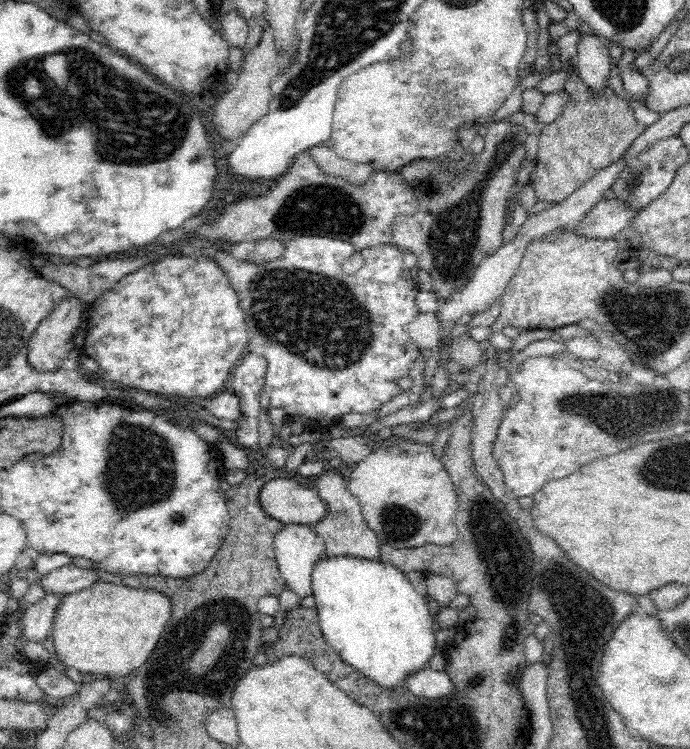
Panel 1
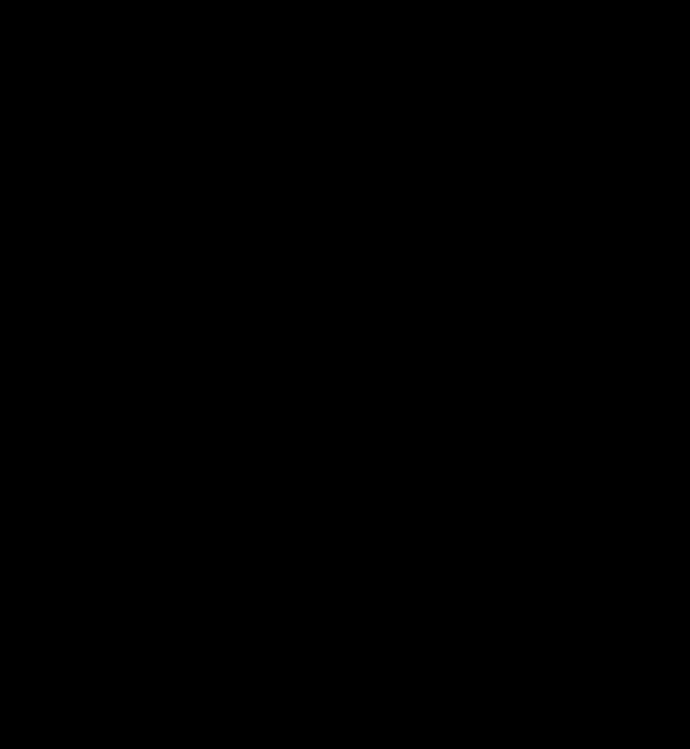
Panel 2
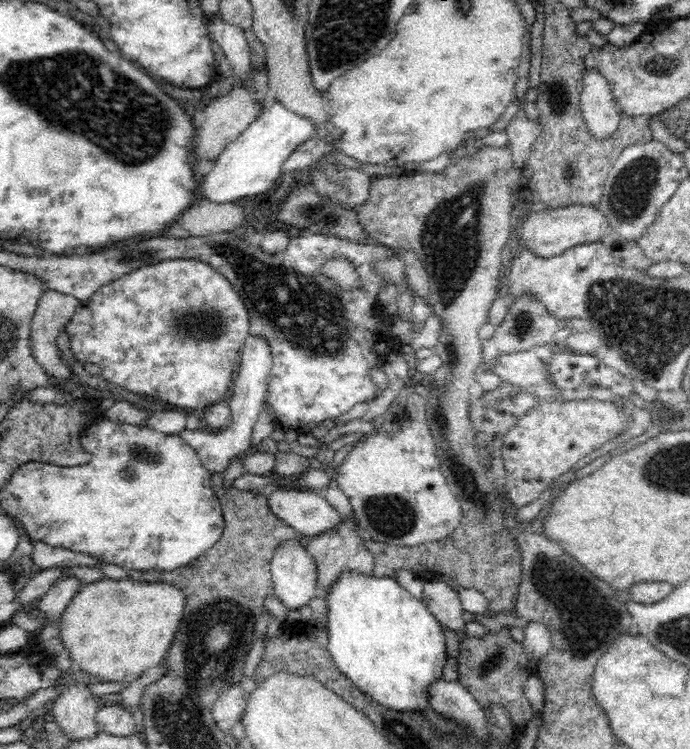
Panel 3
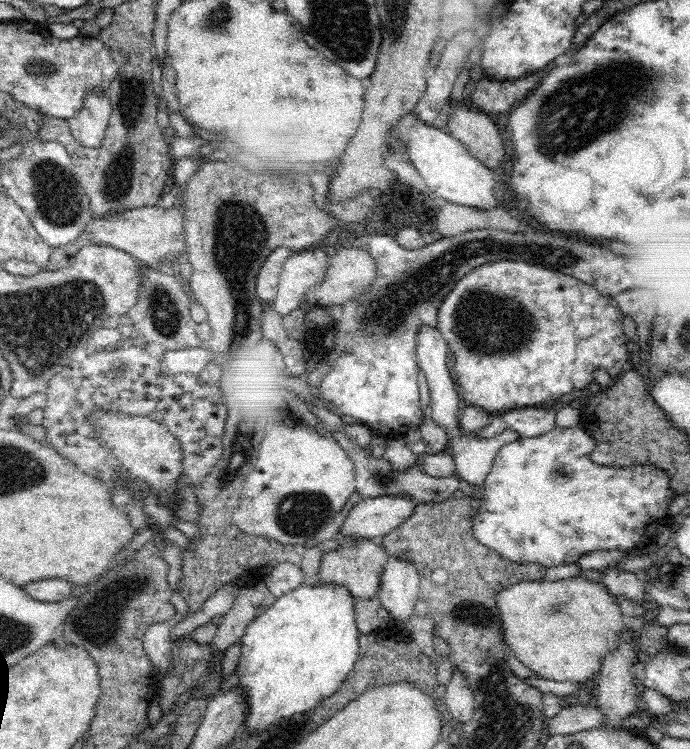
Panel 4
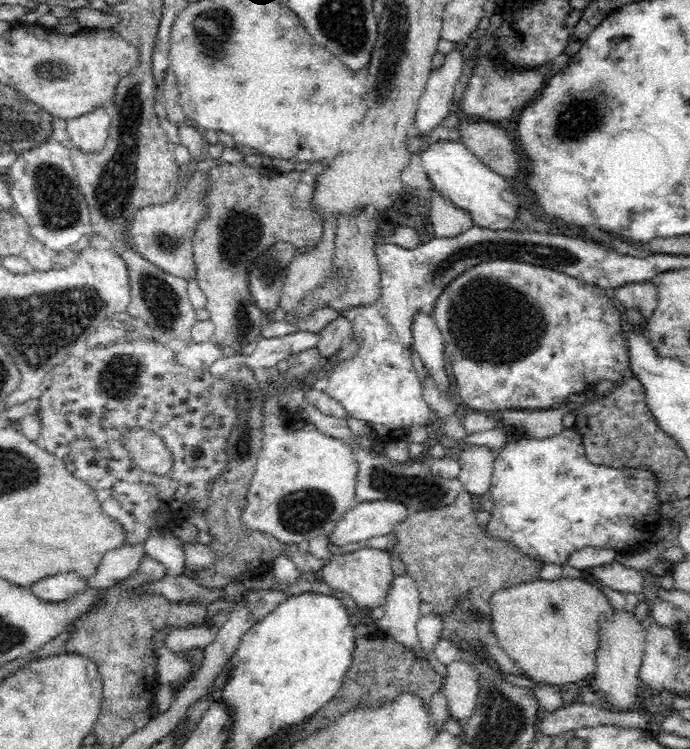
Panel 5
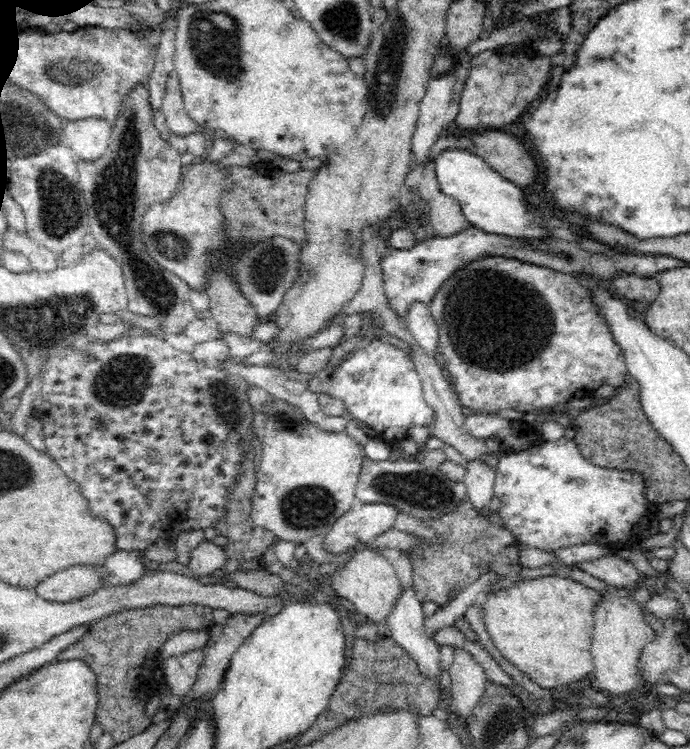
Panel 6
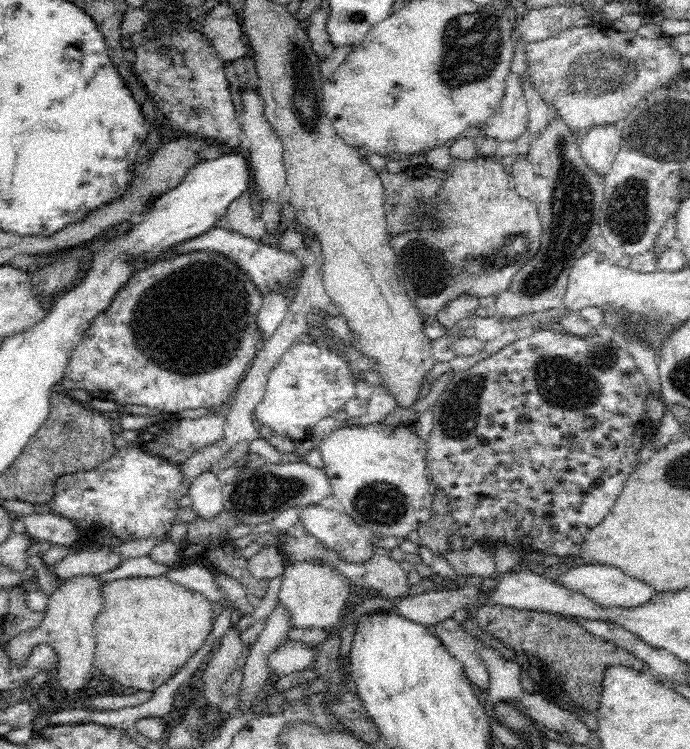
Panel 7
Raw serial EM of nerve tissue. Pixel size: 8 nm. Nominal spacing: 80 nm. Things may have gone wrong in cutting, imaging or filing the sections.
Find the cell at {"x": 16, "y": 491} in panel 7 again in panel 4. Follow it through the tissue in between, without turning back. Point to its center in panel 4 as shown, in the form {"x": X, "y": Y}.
{"x": 628, "y": 430}

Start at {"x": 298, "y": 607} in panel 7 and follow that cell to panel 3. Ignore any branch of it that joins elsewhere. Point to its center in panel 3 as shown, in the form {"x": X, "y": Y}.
{"x": 342, "y": 550}

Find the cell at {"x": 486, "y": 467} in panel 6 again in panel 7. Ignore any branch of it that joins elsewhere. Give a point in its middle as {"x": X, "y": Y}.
{"x": 206, "y": 492}

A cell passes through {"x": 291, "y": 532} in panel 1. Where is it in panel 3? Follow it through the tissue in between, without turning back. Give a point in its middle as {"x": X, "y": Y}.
{"x": 295, "y": 574}

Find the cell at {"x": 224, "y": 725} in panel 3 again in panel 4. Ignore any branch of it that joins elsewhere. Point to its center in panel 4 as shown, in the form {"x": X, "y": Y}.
{"x": 459, "y": 701}

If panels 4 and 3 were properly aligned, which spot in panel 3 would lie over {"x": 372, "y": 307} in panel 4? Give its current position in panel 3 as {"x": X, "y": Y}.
{"x": 317, "y": 307}

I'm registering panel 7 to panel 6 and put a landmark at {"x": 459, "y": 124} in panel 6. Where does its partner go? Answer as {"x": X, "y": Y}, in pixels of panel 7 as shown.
{"x": 230, "y": 124}

